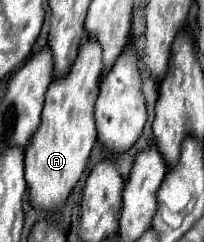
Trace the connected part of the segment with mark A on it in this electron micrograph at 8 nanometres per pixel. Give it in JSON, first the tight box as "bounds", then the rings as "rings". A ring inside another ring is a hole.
{"bounds":[25,39,101,209],"rings":[[[87,39],[67,77],[53,79],[47,89],[41,127],[25,149],[25,181],[35,209],[63,209],[71,189],[77,185],[89,163],[91,149],[97,141],[93,105],[99,95],[101,69],[101,45]]]}

